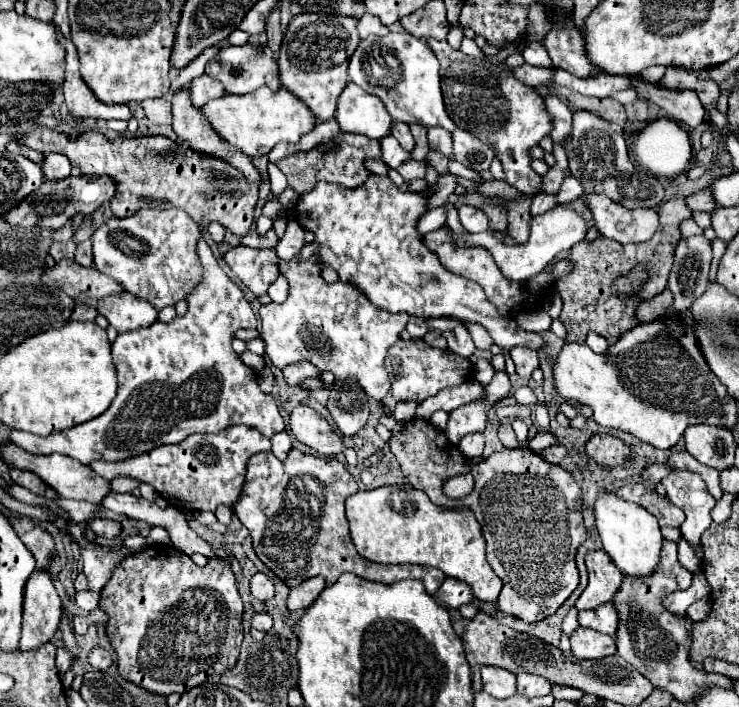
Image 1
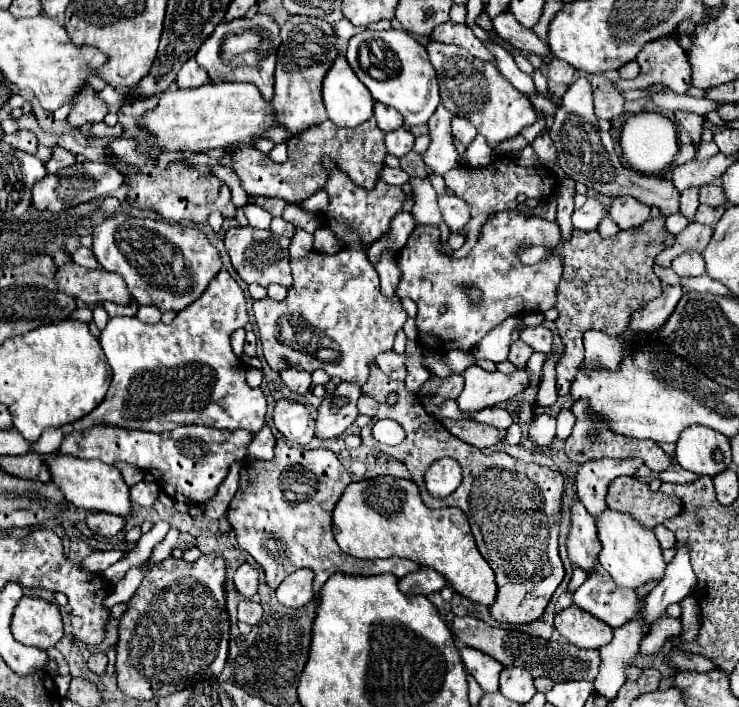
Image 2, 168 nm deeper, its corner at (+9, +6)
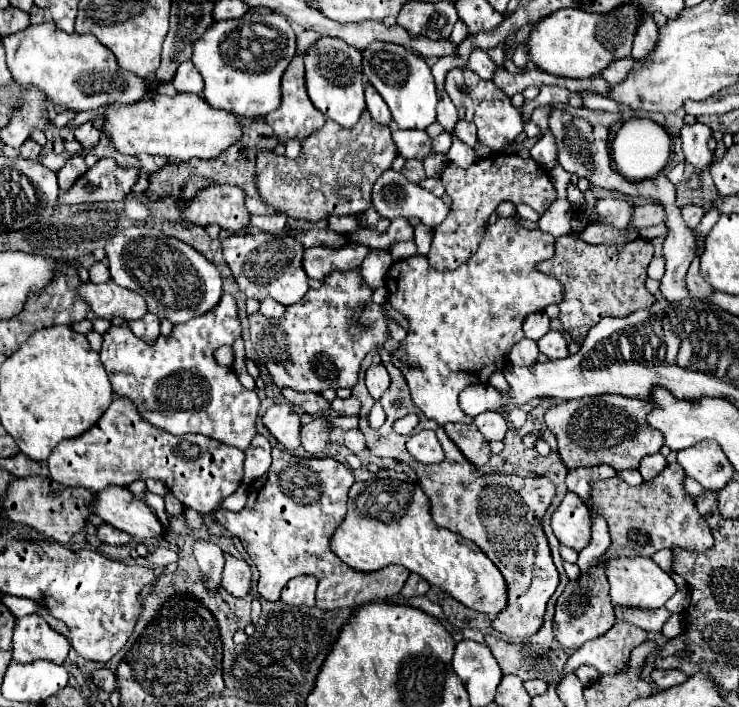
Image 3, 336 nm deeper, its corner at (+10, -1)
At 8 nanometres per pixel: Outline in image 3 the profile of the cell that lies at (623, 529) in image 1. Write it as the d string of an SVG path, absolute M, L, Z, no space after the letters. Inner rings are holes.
M618 557L608 563L610 581L610 601L614 607L638 607L638 609L658 609L678 591L674 579L662 571L648 557Z

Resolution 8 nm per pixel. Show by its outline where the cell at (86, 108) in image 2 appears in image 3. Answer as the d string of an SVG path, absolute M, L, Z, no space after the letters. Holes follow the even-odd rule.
M84 123L84 125L80 125L80 127L74 131L74 137L76 137L78 143L82 143L86 149L90 149L90 147L98 145L98 141L100 141L100 131L98 131L92 123Z

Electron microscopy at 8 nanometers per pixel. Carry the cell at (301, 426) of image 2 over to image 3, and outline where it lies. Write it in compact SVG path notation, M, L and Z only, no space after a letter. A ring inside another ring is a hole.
M278 403L272 405L264 415L262 415L264 427L286 447L286 449L296 449L300 447L300 417L292 411L290 405Z

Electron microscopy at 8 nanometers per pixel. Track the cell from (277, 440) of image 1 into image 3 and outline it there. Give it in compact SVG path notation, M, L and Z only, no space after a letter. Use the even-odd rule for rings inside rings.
M256 435L252 445L244 453L244 483L252 483L270 469L270 443L264 435Z

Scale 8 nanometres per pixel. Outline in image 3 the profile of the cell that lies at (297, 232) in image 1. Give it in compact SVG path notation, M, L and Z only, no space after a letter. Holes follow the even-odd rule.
M348 243L342 249L328 249L328 247L312 247L304 253L304 271L310 279L324 281L332 271L346 273L350 269L358 269L370 247L360 243Z

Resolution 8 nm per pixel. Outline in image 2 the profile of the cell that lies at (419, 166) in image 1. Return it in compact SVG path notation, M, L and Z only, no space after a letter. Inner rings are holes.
M407 152L403 158L401 158L401 170L407 172L409 176L417 176L417 178L427 178L427 172L425 172L425 162L419 154L415 152Z

